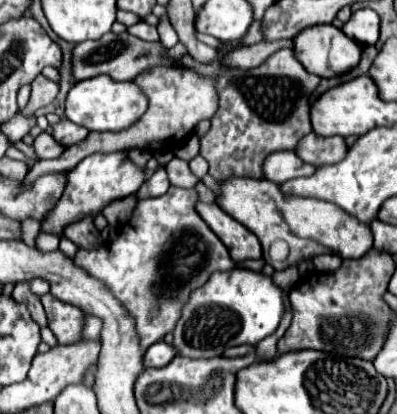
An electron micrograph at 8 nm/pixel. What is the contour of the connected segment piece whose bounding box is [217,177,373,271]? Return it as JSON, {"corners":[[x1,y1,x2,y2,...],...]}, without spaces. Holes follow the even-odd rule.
{"corners":[[227,179,227,183,221,183,221,199,217,199,217,205,259,237,263,245,263,259,277,271,321,253,337,253,343,259,359,259,373,247,369,223,361,223,357,217,347,215,329,201,299,195,289,197,277,183,267,179],[277,239,283,239,289,245,289,257,285,261,271,261,269,257,269,245]]}

